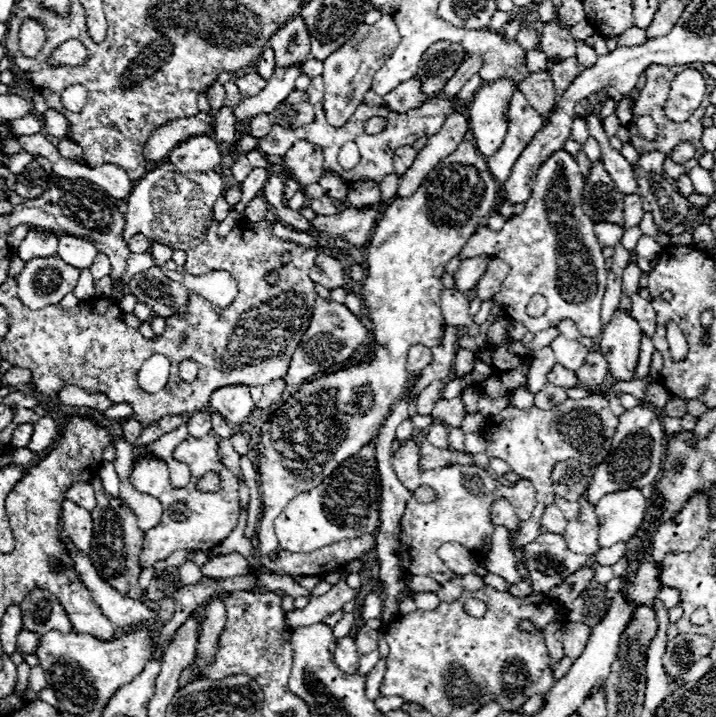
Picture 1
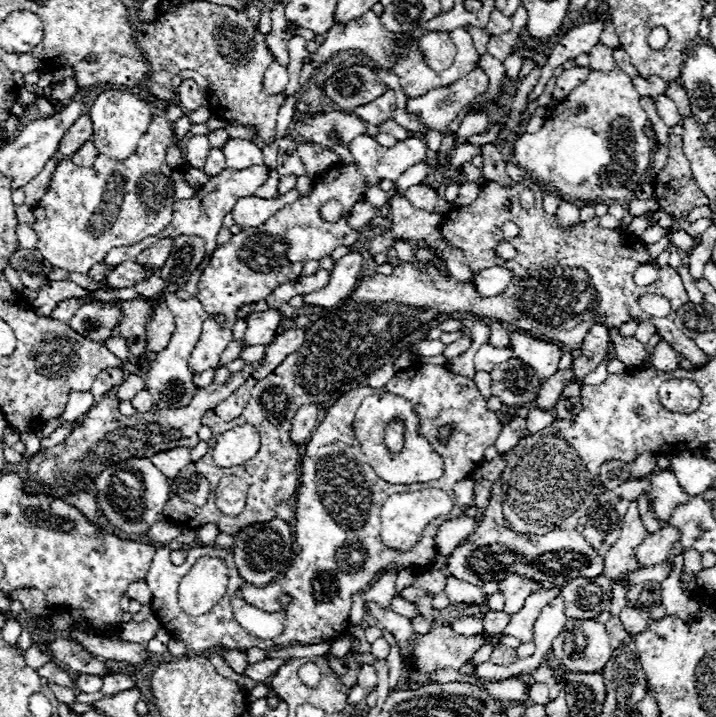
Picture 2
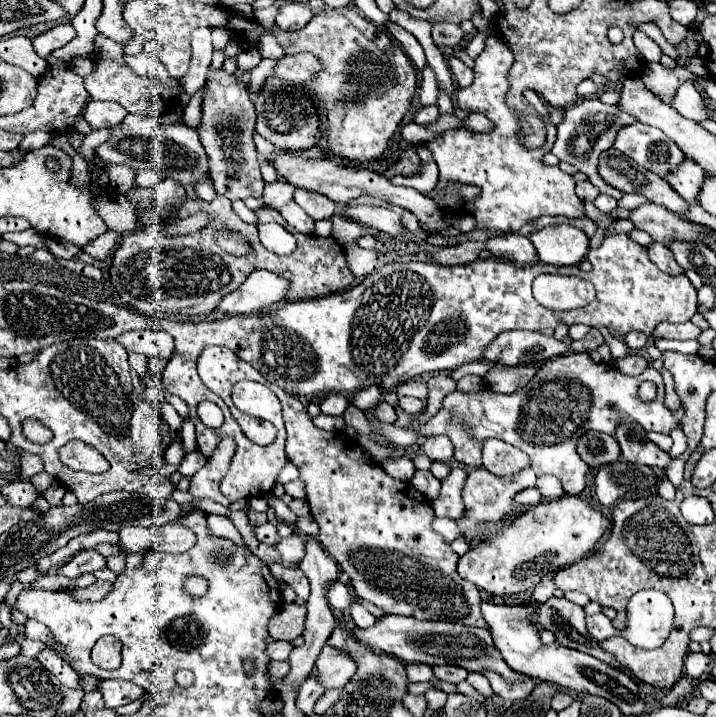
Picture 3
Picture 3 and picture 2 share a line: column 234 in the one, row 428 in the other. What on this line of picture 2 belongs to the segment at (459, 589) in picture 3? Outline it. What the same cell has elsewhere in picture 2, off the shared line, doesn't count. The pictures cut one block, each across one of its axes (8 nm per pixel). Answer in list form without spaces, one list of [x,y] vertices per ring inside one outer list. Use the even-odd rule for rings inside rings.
[[[382,392],[382,394],[374,394],[374,396],[368,396],[362,406],[358,408],[356,412],[356,420],[354,420],[354,434],[360,442],[360,448],[362,452],[366,454],[368,458],[368,464],[374,468],[374,472],[388,480],[390,484],[412,484],[412,482],[432,482],[432,480],[438,480],[444,472],[444,460],[440,458],[440,454],[434,452],[432,444],[418,433],[419,418],[416,415],[414,406],[402,398],[402,396],[396,396],[396,394],[390,394],[390,392]],[[402,416],[406,420],[406,432],[404,450],[400,454],[390,454],[386,444],[384,444],[384,426],[392,420],[392,418],[398,418]]]

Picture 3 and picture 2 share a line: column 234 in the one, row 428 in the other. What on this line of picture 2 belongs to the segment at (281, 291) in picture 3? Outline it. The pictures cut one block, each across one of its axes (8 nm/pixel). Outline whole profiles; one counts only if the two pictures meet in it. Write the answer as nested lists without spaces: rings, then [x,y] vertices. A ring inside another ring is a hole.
[[[304,404],[302,408],[298,408],[294,422],[292,422],[292,432],[290,432],[290,440],[294,444],[304,444],[312,432],[318,426],[318,408],[314,404]]]

